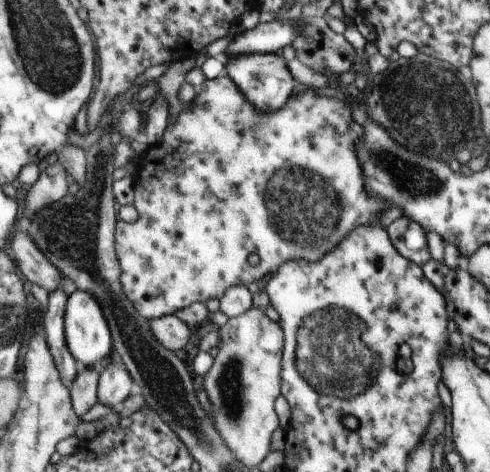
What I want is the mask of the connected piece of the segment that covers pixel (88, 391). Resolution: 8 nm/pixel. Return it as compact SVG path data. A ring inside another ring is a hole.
M79 367L78 373L70 382L71 387L68 390L70 392L70 403L78 417L81 417L97 402L96 384L98 383L99 372L100 369L98 368Z

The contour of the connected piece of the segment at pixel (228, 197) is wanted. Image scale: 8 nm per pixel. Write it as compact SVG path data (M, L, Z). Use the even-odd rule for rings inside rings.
M222 73L216 78L203 80L190 105L183 107L172 123L166 124L157 144L146 144L145 150L137 155L134 164L132 205L137 211L137 219L131 223L118 220L114 233L114 250L120 266L122 290L135 306L135 310L144 319L149 320L163 315L173 315L175 311L187 308L193 303L204 304L210 298L219 300L232 286L246 287L247 284L258 280L262 283L287 261L317 262L327 252L330 253L330 250L334 249L354 228L377 224L385 204L379 198L367 196L363 188L363 174L353 146L355 140L349 136L351 121L351 112L341 100L337 100L337 97L318 96L309 87L302 92L289 95L281 108L262 113L243 96L242 91L235 86L227 74ZM251 252L259 256L259 263L256 266L250 266L247 262L247 256Z

